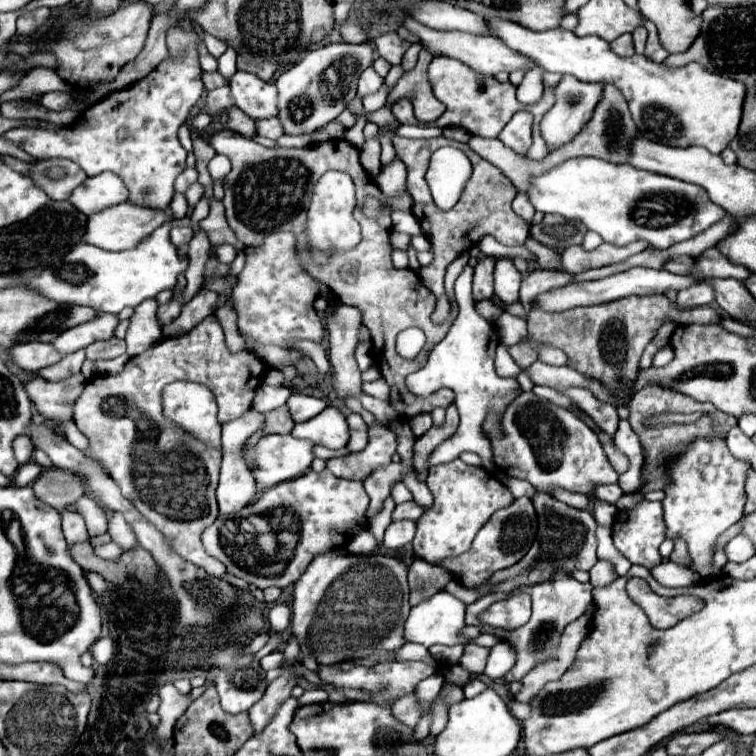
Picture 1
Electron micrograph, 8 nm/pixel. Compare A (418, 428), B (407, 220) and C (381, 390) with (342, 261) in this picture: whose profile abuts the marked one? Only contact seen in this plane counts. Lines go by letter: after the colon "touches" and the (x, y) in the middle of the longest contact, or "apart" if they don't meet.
A: touches (419, 414)
B: touches (391, 220)
C: touches (387, 384)

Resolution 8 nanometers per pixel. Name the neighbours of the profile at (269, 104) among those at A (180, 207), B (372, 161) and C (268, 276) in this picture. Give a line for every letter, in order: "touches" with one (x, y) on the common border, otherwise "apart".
A: apart
B: apart
C: apart

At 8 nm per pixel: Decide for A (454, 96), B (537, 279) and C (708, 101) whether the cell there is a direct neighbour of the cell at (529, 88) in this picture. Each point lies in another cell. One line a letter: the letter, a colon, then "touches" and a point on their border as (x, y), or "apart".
A: touches (527, 103)
B: apart
C: touches (540, 67)

